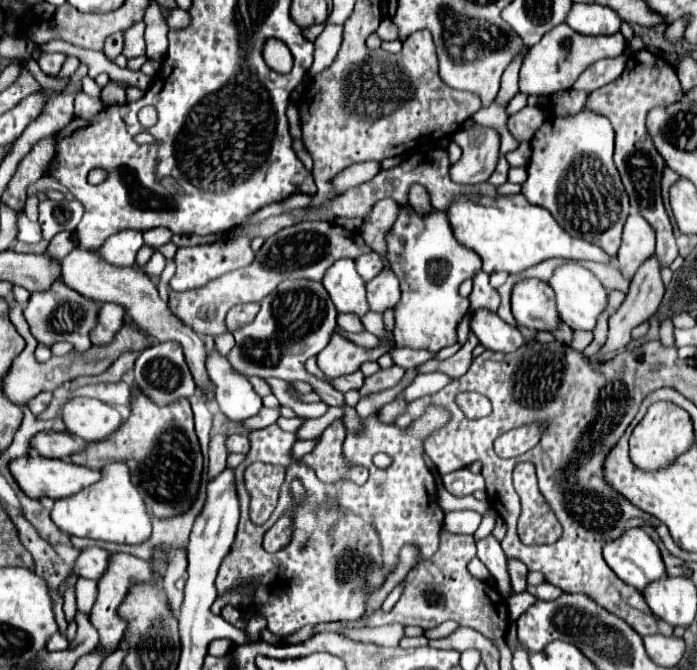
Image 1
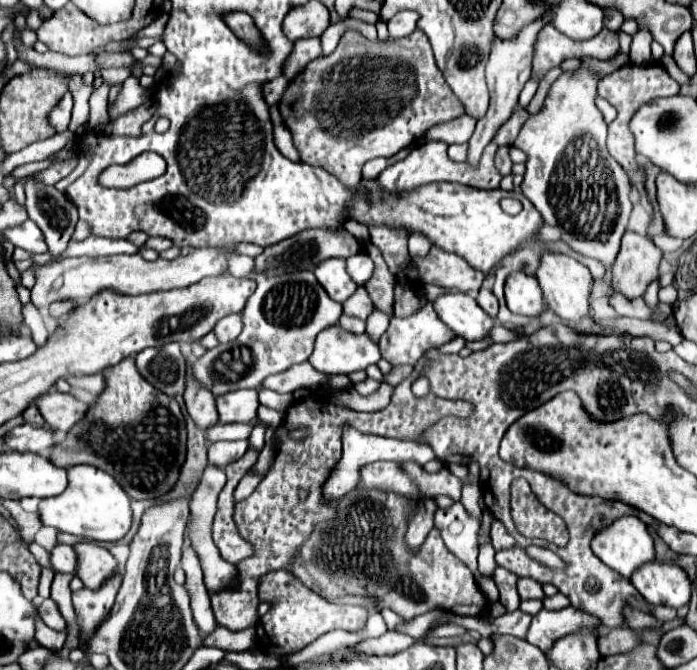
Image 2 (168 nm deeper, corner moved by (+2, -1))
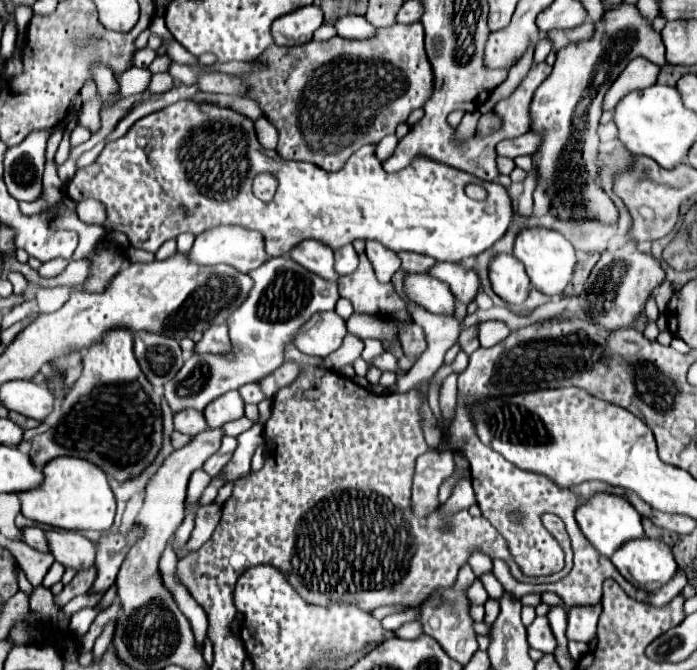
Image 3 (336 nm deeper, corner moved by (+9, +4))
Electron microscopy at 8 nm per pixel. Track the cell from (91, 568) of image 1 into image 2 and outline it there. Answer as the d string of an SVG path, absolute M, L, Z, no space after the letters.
M57 545L51 551L51 563L57 573L71 573L71 575L77 573L77 565L79 565L77 553L71 545Z

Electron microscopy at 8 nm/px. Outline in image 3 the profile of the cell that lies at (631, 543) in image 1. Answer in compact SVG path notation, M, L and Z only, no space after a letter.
M596 492L590 500L586 500L582 506L576 508L576 522L580 526L580 530L584 532L584 536L590 540L590 544L604 556L612 556L624 542L632 540L632 538L640 538L644 536L642 524L640 524L640 514L632 508L632 504L622 498L622 496L614 496L614 494L602 494Z

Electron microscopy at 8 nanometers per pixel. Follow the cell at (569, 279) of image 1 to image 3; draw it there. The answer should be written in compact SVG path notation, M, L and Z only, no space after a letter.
M522 228L516 234L514 256L524 264L530 284L536 290L548 294L550 298L564 296L564 288L572 280L572 272L576 266L576 250L560 232L550 230L550 228Z

